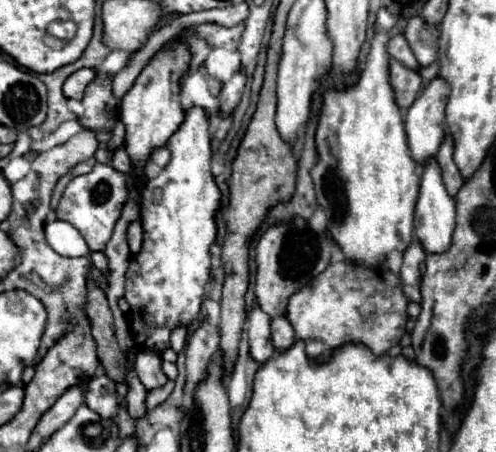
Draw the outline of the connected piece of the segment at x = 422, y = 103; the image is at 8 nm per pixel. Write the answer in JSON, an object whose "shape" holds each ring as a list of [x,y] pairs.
{"shape":[[[435,77],[429,81],[421,95],[415,99],[415,103],[407,109],[405,117],[405,131],[409,139],[409,149],[415,159],[415,163],[425,165],[425,159],[431,159],[437,153],[437,147],[441,147],[441,139],[445,139],[445,105],[449,99],[449,85],[441,79]]]}

